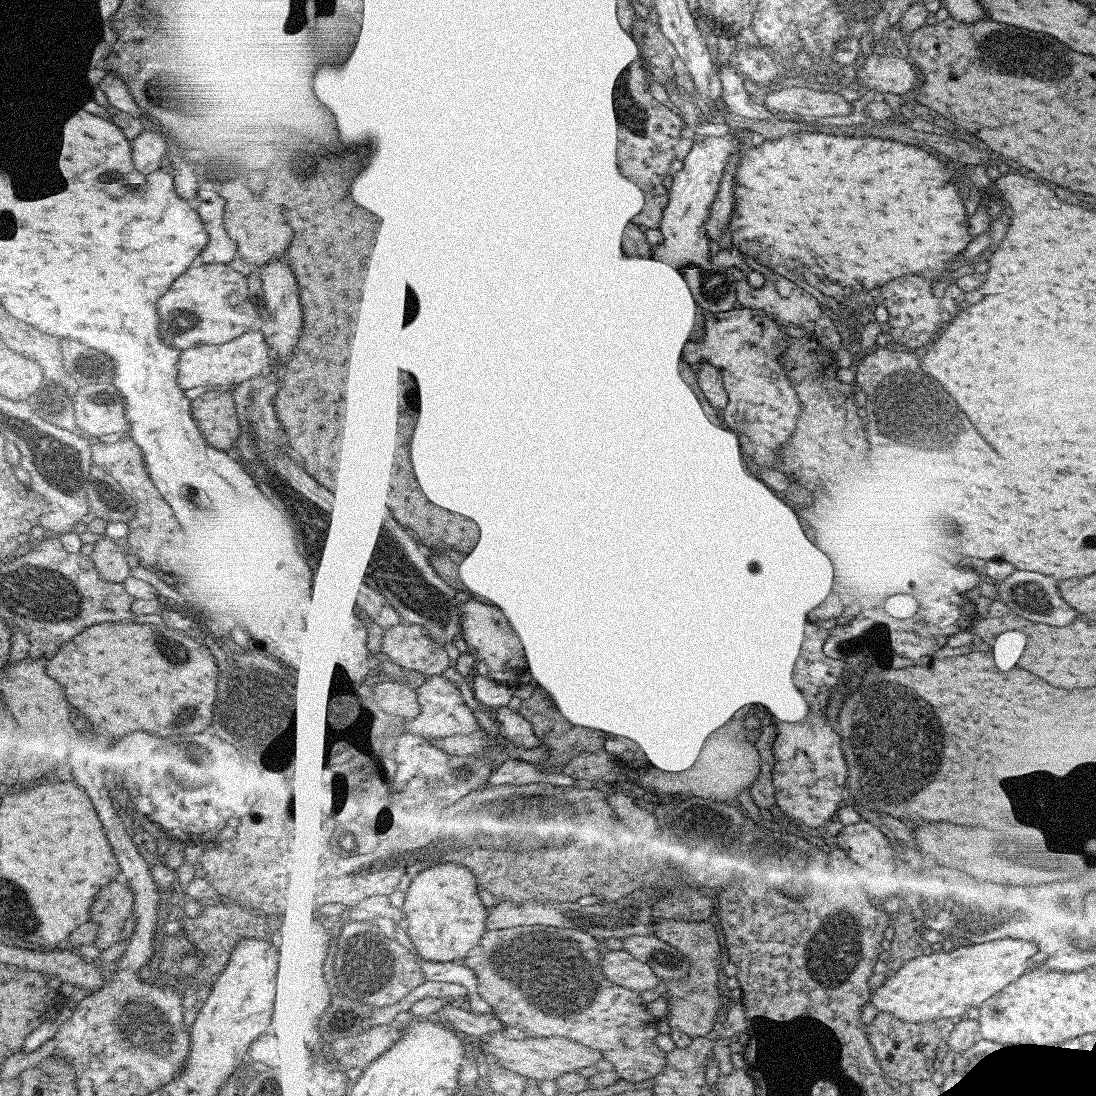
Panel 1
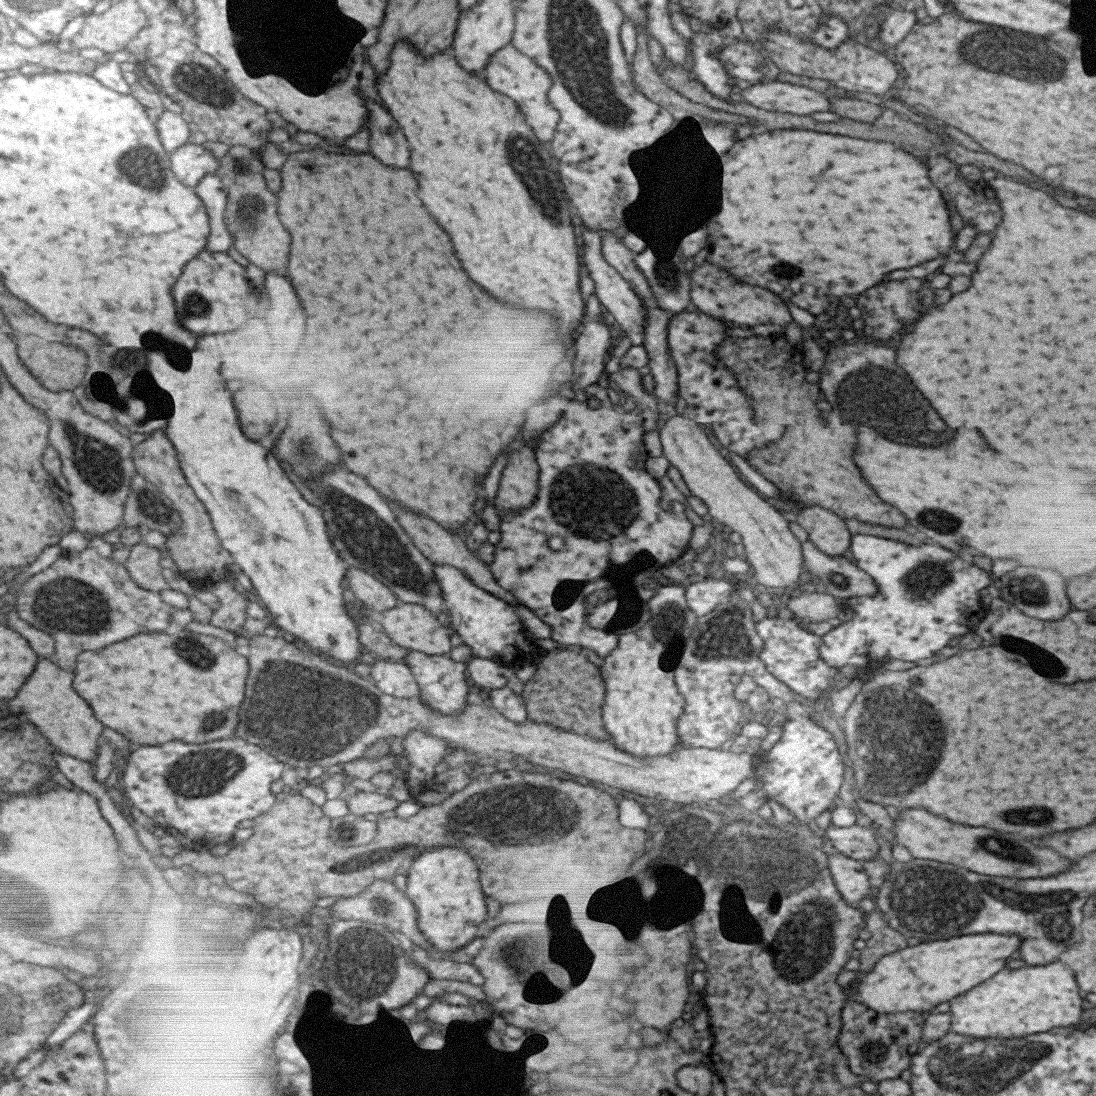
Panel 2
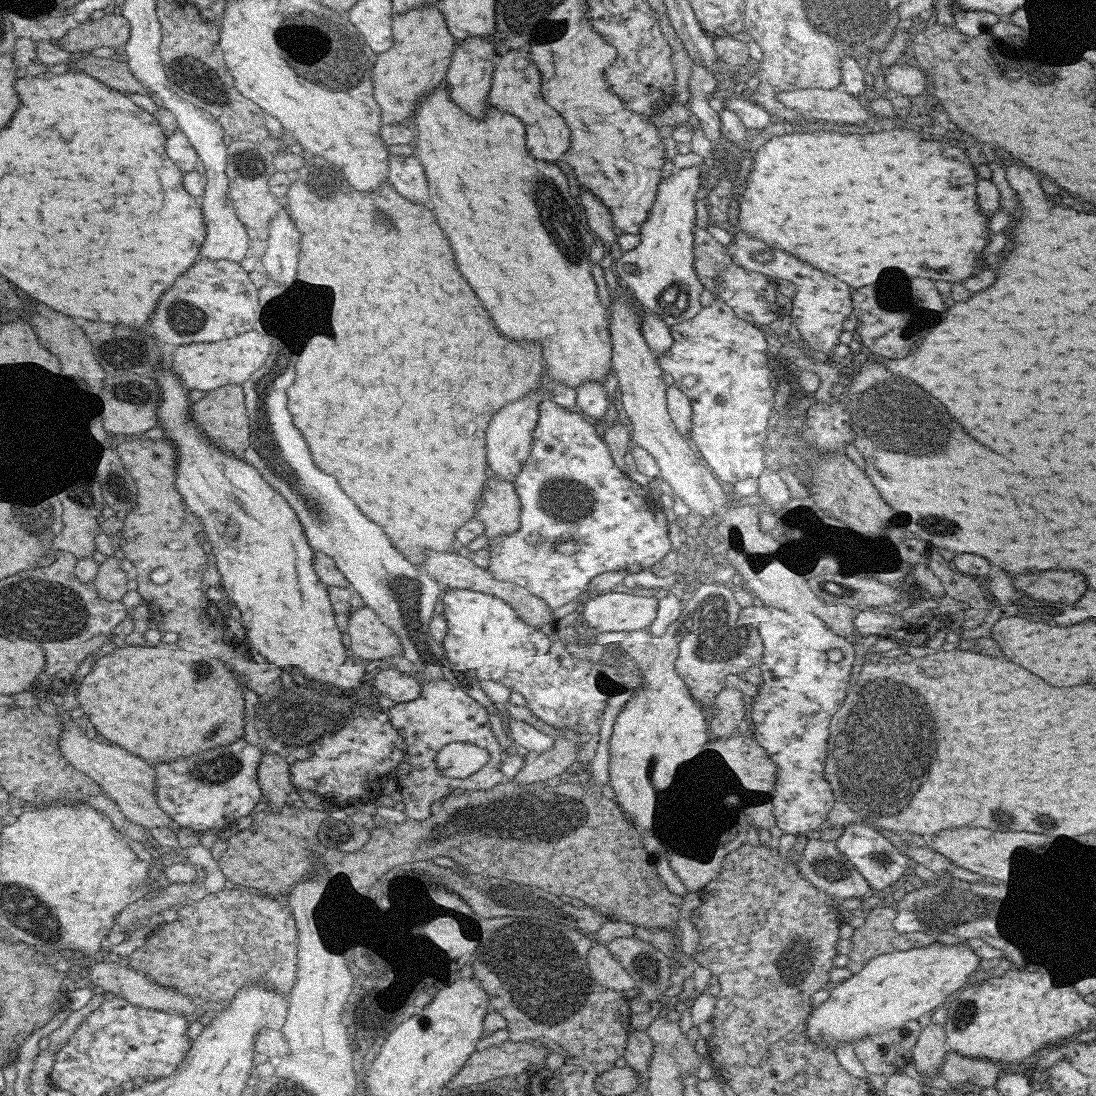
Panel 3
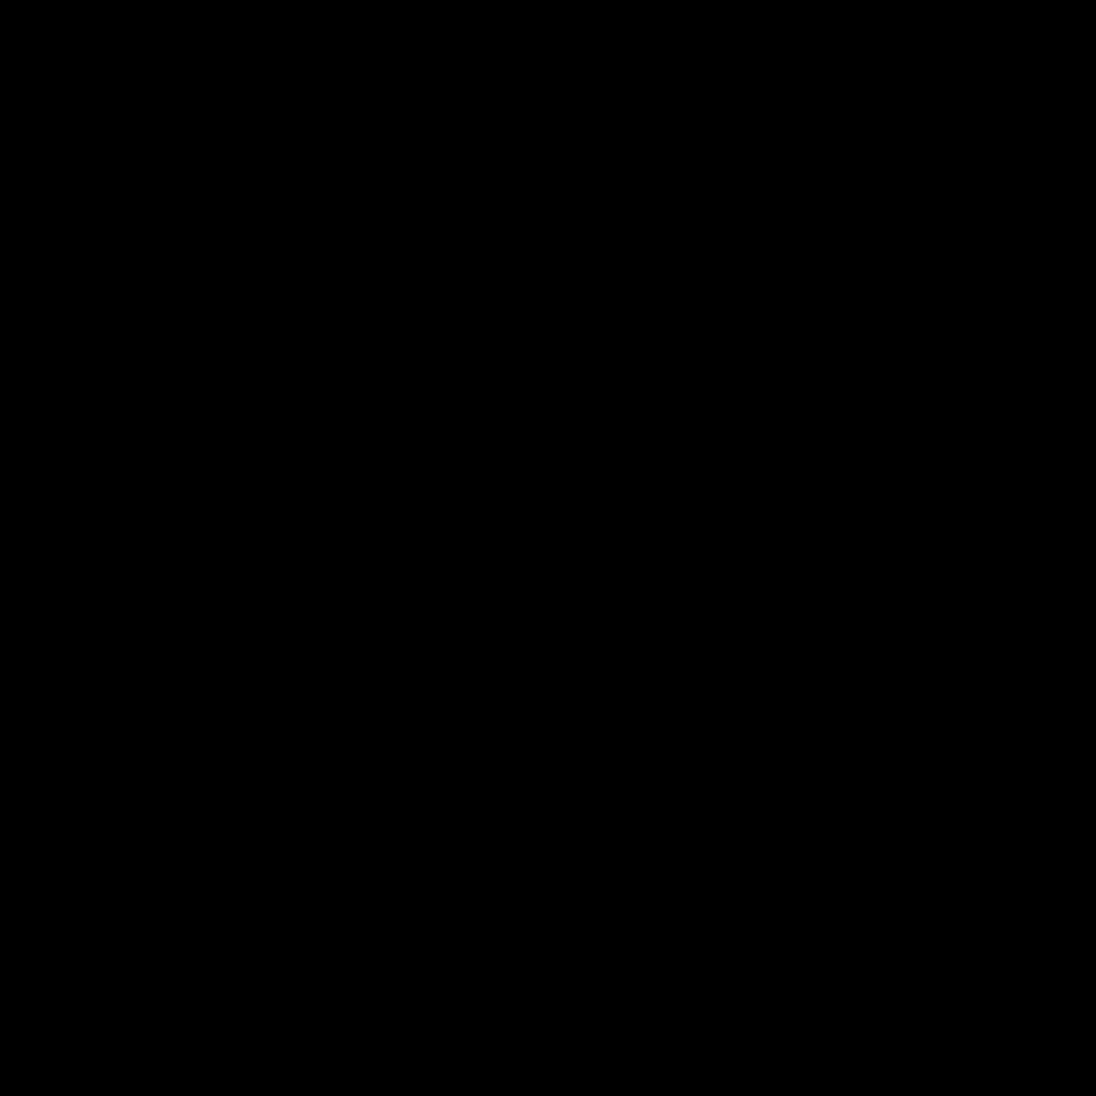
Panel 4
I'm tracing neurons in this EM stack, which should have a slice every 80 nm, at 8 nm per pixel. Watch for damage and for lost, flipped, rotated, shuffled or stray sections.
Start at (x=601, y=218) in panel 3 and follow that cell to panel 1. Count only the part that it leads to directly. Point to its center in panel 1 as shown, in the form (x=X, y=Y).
(x=631, y=240)

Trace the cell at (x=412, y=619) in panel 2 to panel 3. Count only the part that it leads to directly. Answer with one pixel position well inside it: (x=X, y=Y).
(x=369, y=637)

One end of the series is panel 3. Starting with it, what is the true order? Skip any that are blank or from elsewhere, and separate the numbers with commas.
3, 1, 2

